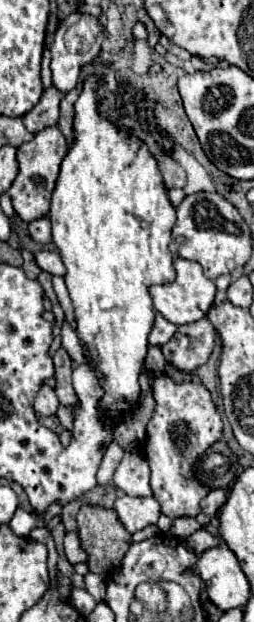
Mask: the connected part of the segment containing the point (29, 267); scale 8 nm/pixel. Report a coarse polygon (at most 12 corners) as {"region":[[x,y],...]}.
{"region":[[23,251],[23,271],[29,279],[37,279],[37,267],[31,251]]}

